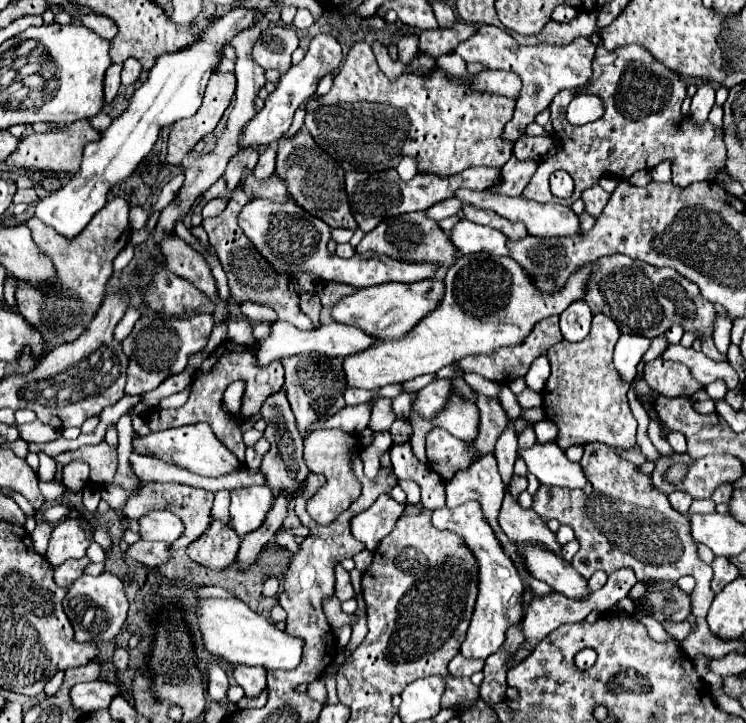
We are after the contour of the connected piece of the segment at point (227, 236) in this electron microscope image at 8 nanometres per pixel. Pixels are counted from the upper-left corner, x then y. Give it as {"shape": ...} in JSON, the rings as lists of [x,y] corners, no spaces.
{"shape":[[[235,188],[227,208],[219,216],[215,216],[215,218],[203,218],[203,224],[201,224],[205,228],[205,232],[209,234],[211,246],[219,254],[223,270],[227,272],[229,288],[231,288],[231,298],[235,302],[251,300],[251,302],[257,302],[257,304],[265,304],[265,306],[273,308],[281,320],[291,322],[293,326],[297,326],[301,330],[313,330],[315,328],[313,322],[299,308],[299,292],[295,292],[295,288],[289,286],[291,280],[287,276],[281,276],[281,274],[273,272],[273,268],[263,260],[263,256],[253,248],[253,244],[241,232],[241,228],[237,224],[237,212],[247,202],[249,202],[249,196],[243,192],[243,188]]]}

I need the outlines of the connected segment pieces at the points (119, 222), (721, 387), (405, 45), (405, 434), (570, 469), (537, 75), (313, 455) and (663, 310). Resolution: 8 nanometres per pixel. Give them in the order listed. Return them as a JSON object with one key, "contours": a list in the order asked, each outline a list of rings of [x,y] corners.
{"contours":[[[[123,196],[107,202],[105,208],[97,212],[97,216],[93,216],[93,220],[87,224],[85,232],[77,236],[77,240],[65,240],[57,236],[57,232],[45,226],[39,218],[29,218],[25,224],[31,228],[37,246],[45,250],[47,256],[51,256],[59,280],[57,284],[41,290],[19,282],[15,294],[17,310],[25,316],[25,320],[39,328],[45,340],[49,340],[49,348],[55,348],[63,342],[73,342],[89,326],[89,320],[101,306],[105,284],[113,272],[111,262],[123,250],[131,236],[129,202]]],[[[717,380],[717,382],[709,384],[709,386],[705,386],[705,390],[707,390],[707,394],[709,394],[713,400],[721,400],[721,398],[725,398],[727,386],[725,386],[721,380]]],[[[413,33],[411,36],[404,38],[397,47],[399,60],[405,66],[409,66],[410,61],[418,51],[418,34]]],[[[395,420],[391,426],[393,440],[409,440],[411,438],[411,424],[407,420]]],[[[535,444],[521,452],[529,472],[537,476],[541,484],[559,488],[585,488],[587,474],[579,462],[571,462],[557,444]]],[[[479,26],[477,34],[465,40],[465,44],[459,44],[455,50],[467,64],[483,64],[485,70],[511,70],[517,72],[523,80],[523,90],[517,98],[517,108],[513,118],[503,128],[503,138],[517,142],[525,136],[525,128],[535,122],[535,116],[543,112],[553,96],[559,90],[565,88],[583,88],[589,84],[593,76],[593,58],[595,58],[595,46],[587,38],[575,38],[573,44],[535,44],[535,46],[523,46],[519,44],[507,30],[497,26]]],[[[313,430],[305,438],[305,454],[303,454],[305,464],[309,466],[311,472],[323,474],[327,478],[325,486],[319,488],[319,492],[307,502],[306,508],[310,516],[324,526],[333,522],[335,516],[345,511],[345,508],[349,508],[349,504],[357,500],[357,496],[361,494],[361,484],[357,482],[357,478],[349,468],[349,452],[345,452],[345,444],[349,444],[349,440],[353,438],[355,438],[353,434],[341,430]]],[[[623,254],[601,258],[601,272],[593,276],[585,302],[593,314],[601,312],[609,316],[623,334],[655,338],[677,324],[685,332],[693,332],[697,336],[697,340],[703,344],[703,354],[709,354],[713,360],[727,360],[713,344],[713,324],[717,318],[715,306],[703,300],[699,288],[673,268],[655,268]]]]}

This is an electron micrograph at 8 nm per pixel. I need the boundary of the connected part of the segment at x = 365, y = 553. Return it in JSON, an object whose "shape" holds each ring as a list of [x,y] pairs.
{"shape":[[[365,549],[361,551],[359,554],[353,557],[355,562],[355,568],[357,568],[360,572],[365,572],[369,565],[371,564],[373,559],[373,553],[369,550]]]}

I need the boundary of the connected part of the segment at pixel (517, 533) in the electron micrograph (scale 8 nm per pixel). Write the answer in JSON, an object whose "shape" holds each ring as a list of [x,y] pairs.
{"shape":[[[505,494],[501,512],[499,512],[499,526],[515,544],[541,544],[553,554],[561,554],[563,546],[557,542],[555,532],[547,528],[547,524],[537,516],[537,512],[521,508],[517,500]]]}

